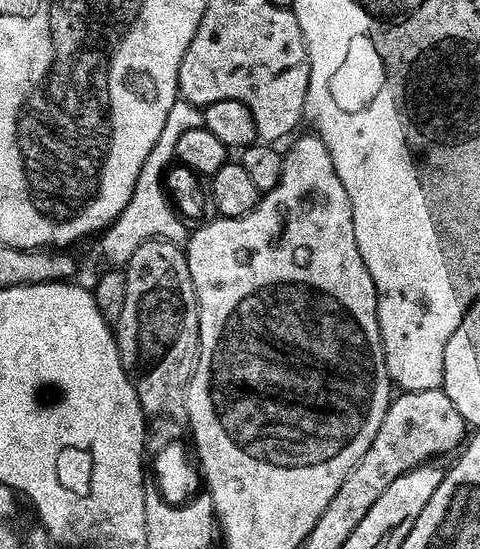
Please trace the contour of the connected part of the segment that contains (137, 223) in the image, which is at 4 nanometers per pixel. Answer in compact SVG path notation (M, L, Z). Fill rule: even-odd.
M181 99L174 101L171 110L168 111L168 119L164 119L164 128L160 131L152 151L148 151L148 159L144 159L144 167L140 167L140 175L136 179L132 197L128 199L120 215L100 234L102 253L110 260L111 266L124 267L130 262L132 255L136 255L136 247L151 239L177 239L182 243L190 240L191 226L183 220L172 204L167 186L162 186L162 180L166 177L166 168L170 164L175 164L174 152L180 135L184 135L184 131L192 131L192 127L201 125L202 109L199 106Z

